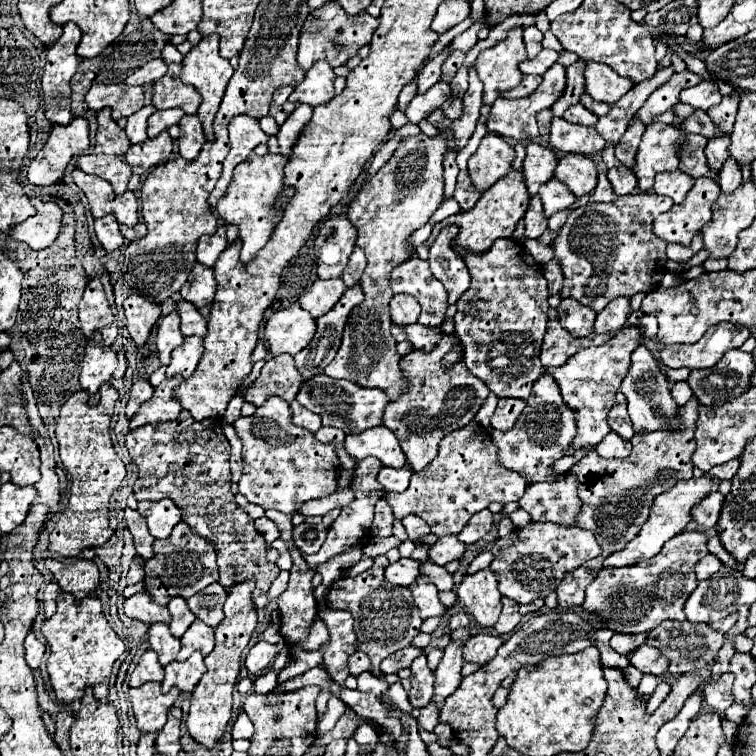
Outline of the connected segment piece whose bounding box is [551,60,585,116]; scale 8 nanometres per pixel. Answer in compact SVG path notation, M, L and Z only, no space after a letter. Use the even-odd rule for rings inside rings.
M577 60L575 64L571 64L567 68L567 86L565 86L565 92L563 92L563 96L551 108L555 116L563 116L563 112L569 106L579 103L581 94L585 92L585 88L583 88L583 68L585 68L583 60Z

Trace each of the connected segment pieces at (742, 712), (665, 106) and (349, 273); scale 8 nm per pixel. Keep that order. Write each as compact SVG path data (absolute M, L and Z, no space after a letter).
M735 702L729 710L725 710L725 716L727 716L731 722L737 722L737 724L741 724L747 714L749 714L749 708L743 706L743 704L737 704L737 702Z
M685 70L681 74L673 74L671 80L667 80L663 86L659 86L649 100L645 102L645 106L637 112L639 120L643 120L643 124L649 124L653 120L653 116L663 114L665 110L669 110L671 106L675 106L679 102L679 92L683 88L691 88L695 84L699 84L703 78Z
M355 248L353 254L351 254L351 258L349 258L347 268L345 268L343 274L341 274L343 282L345 282L347 286L357 284L359 278L361 278L361 274L363 274L363 270L365 270L365 264L367 264L367 258L365 258L363 250L361 250L361 248Z

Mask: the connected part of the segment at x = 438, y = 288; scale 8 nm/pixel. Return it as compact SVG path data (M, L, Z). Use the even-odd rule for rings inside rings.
M411 258L403 264L399 264L391 272L391 290L393 292L405 292L417 298L417 302L423 308L423 324L425 326L441 326L447 312L447 290L445 286L435 280L433 286L433 274L429 270L429 262L421 258Z

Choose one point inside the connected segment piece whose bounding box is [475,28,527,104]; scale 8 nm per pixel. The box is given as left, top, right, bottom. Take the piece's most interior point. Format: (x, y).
(498, 67)

